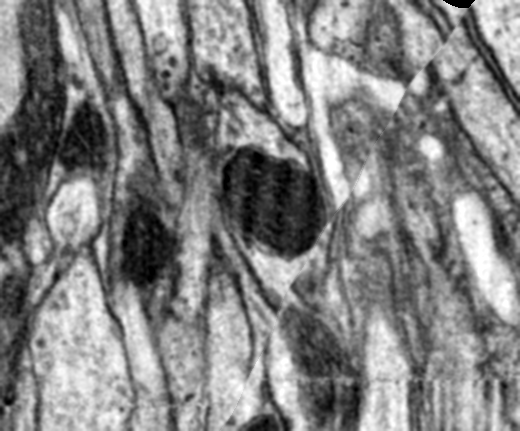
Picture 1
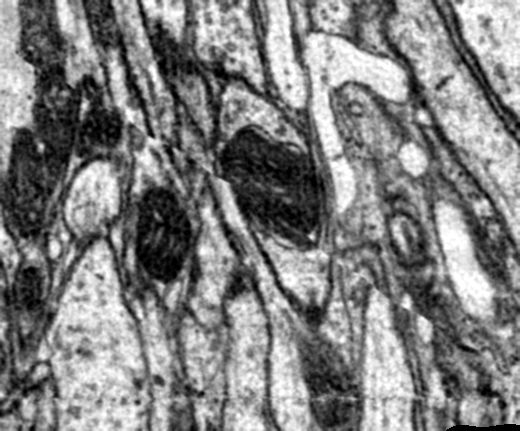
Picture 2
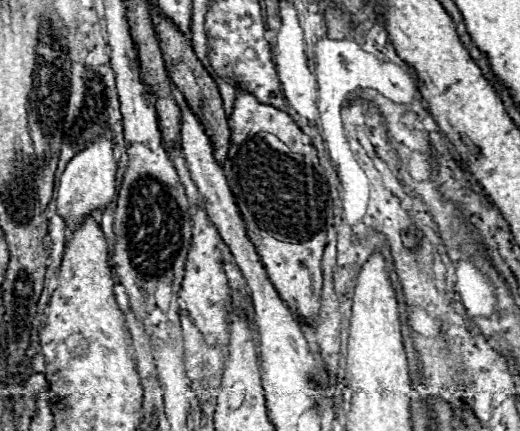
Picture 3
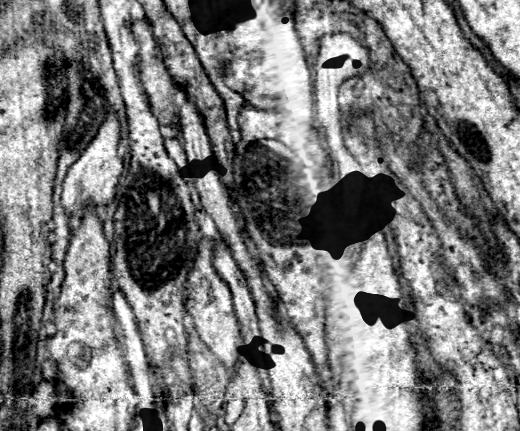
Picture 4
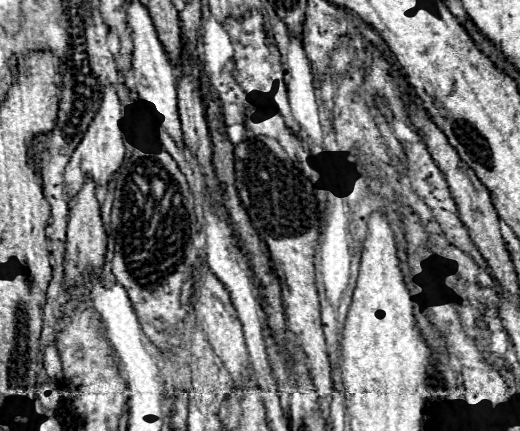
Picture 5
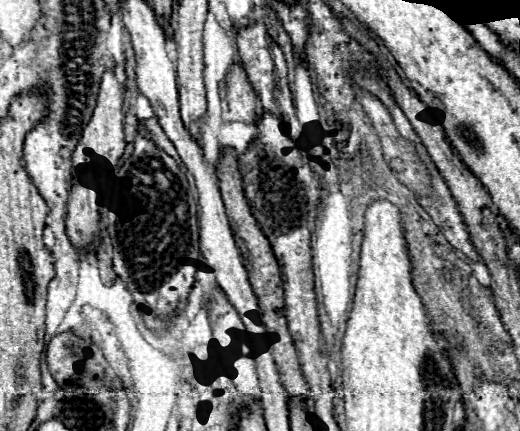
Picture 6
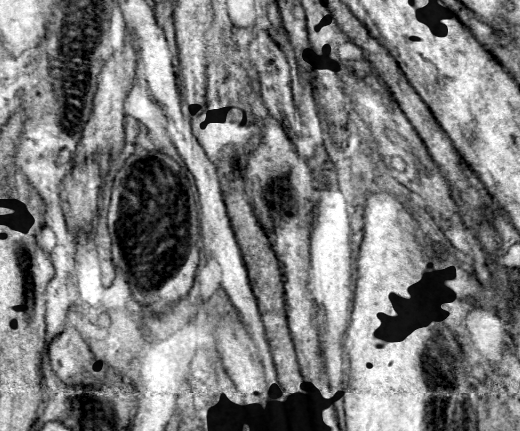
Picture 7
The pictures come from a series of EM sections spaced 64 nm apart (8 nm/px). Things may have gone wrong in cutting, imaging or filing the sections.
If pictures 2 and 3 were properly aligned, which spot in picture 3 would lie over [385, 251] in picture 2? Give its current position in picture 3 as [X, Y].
[394, 256]

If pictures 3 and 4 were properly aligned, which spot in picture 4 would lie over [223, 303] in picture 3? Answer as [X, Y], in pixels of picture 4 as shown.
[225, 309]

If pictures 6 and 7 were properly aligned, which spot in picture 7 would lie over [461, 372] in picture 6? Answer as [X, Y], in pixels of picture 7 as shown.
[461, 372]

